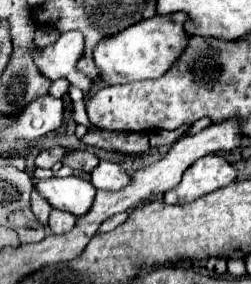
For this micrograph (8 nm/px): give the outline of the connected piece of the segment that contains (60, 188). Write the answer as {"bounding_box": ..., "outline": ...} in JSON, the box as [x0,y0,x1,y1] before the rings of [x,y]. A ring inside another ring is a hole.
{"bounding_box":[36,176,96,216],"outline":[[[52,176],[46,180],[38,180],[36,190],[50,202],[52,208],[72,212],[74,216],[86,214],[96,194],[96,188],[88,180],[82,180],[78,176]]]}

